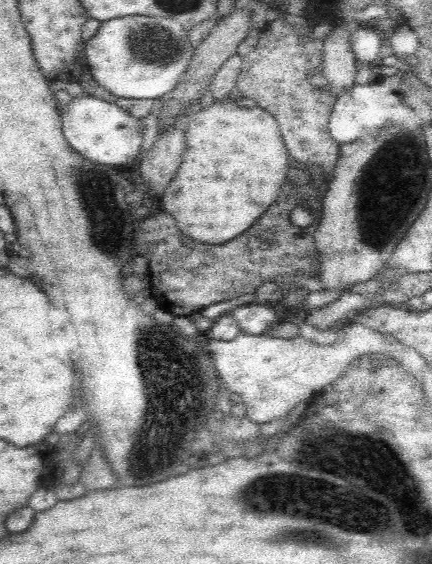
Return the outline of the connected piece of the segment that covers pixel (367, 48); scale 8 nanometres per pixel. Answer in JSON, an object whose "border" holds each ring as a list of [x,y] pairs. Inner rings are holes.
{"border":[[[364,24],[350,33],[350,46],[355,59],[361,61],[362,66],[376,67],[380,61],[378,59],[379,49],[381,49],[381,31],[370,29],[368,24]]]}

